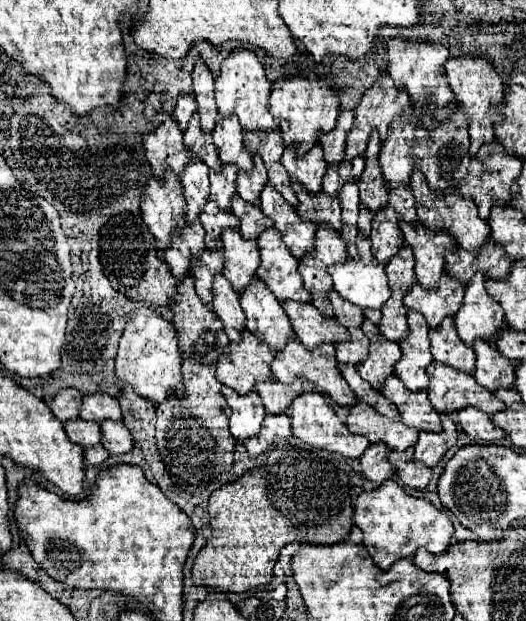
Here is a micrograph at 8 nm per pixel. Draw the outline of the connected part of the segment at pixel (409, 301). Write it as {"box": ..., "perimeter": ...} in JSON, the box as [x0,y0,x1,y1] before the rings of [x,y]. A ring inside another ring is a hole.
{"box":[403,273,465,329],"perimeter":[[[443,273],[437,289],[427,291],[419,283],[415,283],[403,297],[403,303],[409,309],[419,311],[427,319],[427,325],[433,329],[439,327],[439,321],[443,321],[445,317],[457,315],[459,307],[463,305],[463,295],[465,287],[457,279]]]}

